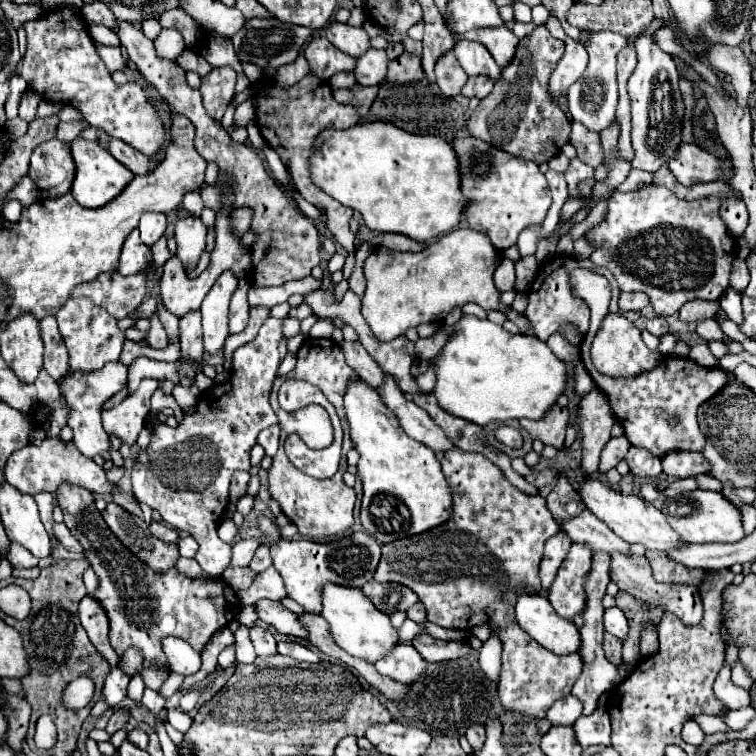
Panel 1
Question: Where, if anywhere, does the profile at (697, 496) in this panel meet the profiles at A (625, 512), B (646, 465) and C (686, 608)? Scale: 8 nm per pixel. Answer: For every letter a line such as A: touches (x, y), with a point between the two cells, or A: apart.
A: touches (671, 526)
B: apart
C: apart

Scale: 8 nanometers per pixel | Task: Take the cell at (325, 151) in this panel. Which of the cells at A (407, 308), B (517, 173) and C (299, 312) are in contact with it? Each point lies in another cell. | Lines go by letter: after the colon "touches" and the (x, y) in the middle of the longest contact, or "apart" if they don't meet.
A: touches (442, 234)
B: touches (459, 177)
C: apart

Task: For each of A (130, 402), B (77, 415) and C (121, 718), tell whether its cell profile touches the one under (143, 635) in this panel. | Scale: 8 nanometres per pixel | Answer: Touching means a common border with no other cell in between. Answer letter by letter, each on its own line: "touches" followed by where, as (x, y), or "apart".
A: apart
B: apart
C: apart

